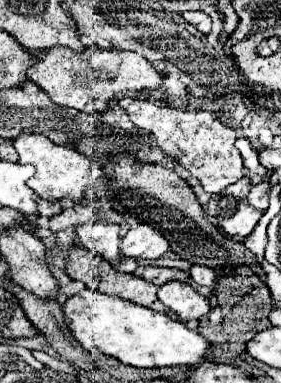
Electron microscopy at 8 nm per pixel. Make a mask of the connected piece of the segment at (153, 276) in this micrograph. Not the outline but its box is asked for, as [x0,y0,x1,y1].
[143,265,211,297]

